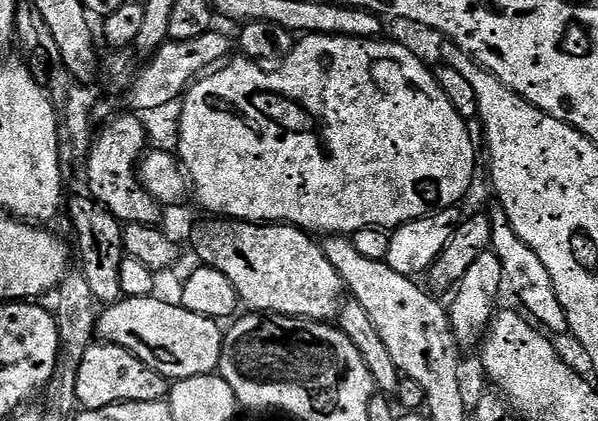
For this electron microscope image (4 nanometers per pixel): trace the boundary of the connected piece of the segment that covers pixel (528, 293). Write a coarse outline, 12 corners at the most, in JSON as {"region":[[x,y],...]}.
{"region":[[504,208],[487,209],[490,250],[507,291],[545,333],[567,333],[566,310],[542,258]]}

